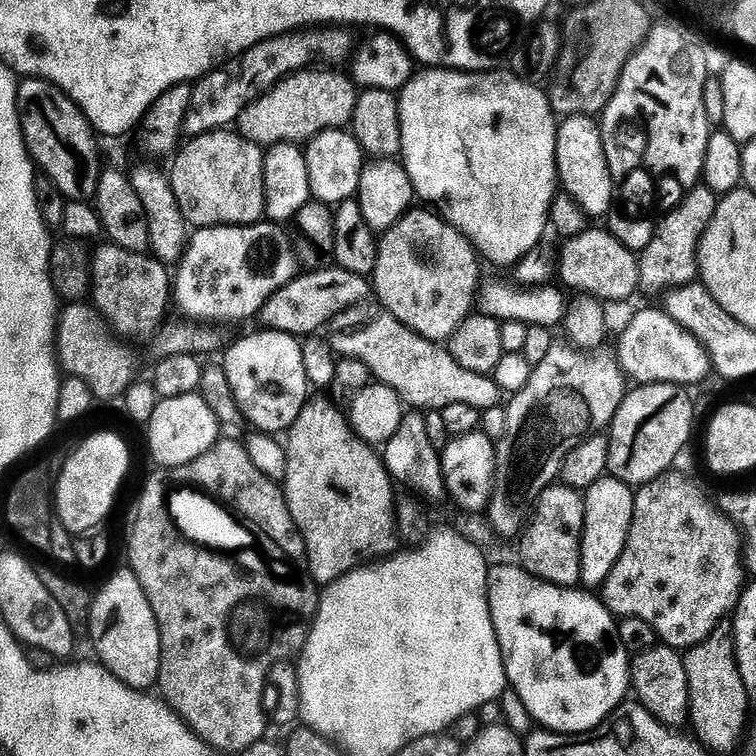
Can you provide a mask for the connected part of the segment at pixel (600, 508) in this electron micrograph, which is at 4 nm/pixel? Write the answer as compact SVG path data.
M608 474L586 490L583 502L584 533L580 543L580 584L588 590L600 590L624 553L636 509L636 492Z

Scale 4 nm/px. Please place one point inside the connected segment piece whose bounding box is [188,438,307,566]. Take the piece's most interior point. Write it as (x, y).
(226, 473)

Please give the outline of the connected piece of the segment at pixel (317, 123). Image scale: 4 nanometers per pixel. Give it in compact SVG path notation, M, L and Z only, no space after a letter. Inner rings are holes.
M336 70L316 71L299 72L261 95L264 97L252 109L249 107L243 117L242 123L248 127L247 135L261 146L271 146L285 142L308 142L322 132L343 129L351 121L356 108L357 85L347 75L339 76ZM287 100L292 100L292 108L284 108Z

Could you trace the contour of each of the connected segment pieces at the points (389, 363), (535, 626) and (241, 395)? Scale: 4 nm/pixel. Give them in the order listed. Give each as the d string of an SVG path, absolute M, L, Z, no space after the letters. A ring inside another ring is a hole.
M380 314L373 324L365 328L356 328L353 332L344 332L334 340L335 355L346 360L357 360L368 367L371 375L381 385L392 387L400 396L405 405L416 410L427 410L426 408L448 408L451 404L461 404L464 408L481 408L488 412L500 404L502 391L491 375L472 373L458 364L452 357L447 347L441 346L433 340L422 338L417 332L410 330L402 322L387 314Z
M500 564L489 567L488 570L488 594L490 614L495 624L495 630L502 634L500 649L504 655L504 669L508 675L508 682L511 691L516 691L520 695L520 700L524 703L524 708L537 720L541 729L557 734L567 734L569 737L576 738L581 734L592 734L596 727L619 706L624 700L624 695L630 692L630 655L624 649L624 644L620 641L620 628L617 617L613 616L611 610L604 604L603 599L594 597L584 590L573 590L571 588L558 588L553 584L547 584L544 580L539 580L536 576L531 576L524 571L523 567L512 564Z
M262 330L260 334L252 334L236 341L223 353L222 367L228 378L228 384L245 421L258 428L259 433L278 436L287 433L297 421L302 410L310 399L310 385L304 368L304 356L301 341L285 332Z

